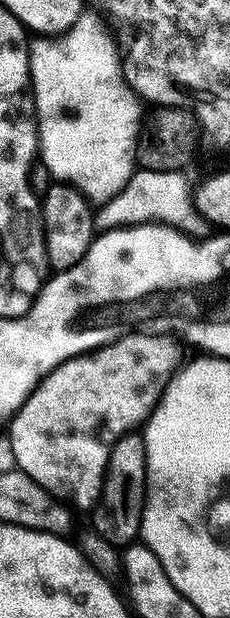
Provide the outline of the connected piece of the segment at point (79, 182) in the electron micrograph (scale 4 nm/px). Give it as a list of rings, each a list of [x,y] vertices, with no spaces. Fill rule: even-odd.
[[[95,21],[93,28],[89,24],[84,24],[84,22],[78,23],[76,26],[70,28],[68,32],[64,33],[63,40],[65,40],[65,44],[55,47],[53,53],[50,54],[47,68],[37,69],[37,64],[43,58],[41,53],[36,52],[36,50],[30,51],[29,53],[29,65],[33,67],[33,69],[29,71],[29,79],[31,81],[31,104],[35,109],[39,160],[40,163],[41,160],[45,163],[46,170],[53,175],[53,178],[63,178],[65,184],[75,188],[87,201],[100,206],[107,203],[111,198],[115,198],[115,194],[119,194],[119,190],[123,190],[123,186],[133,176],[135,171],[135,149],[138,147],[137,123],[141,120],[141,107],[143,107],[143,104],[137,93],[130,88],[126,80],[126,73],[123,71],[123,56],[117,53],[117,44],[113,41],[112,34],[105,29],[103,21]]]

